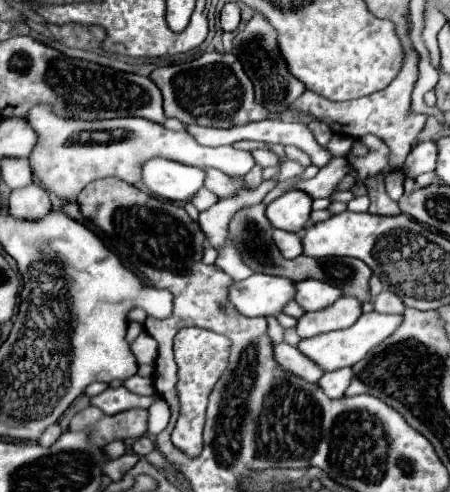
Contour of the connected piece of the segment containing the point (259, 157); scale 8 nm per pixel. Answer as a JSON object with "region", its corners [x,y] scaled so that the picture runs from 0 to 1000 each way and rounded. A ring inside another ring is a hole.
{"region":[[[560,305],[560,317],[564,317],[569,333],[578,333],[582,341],[618,333],[618,317],[609,309],[600,309],[600,305]]]}

